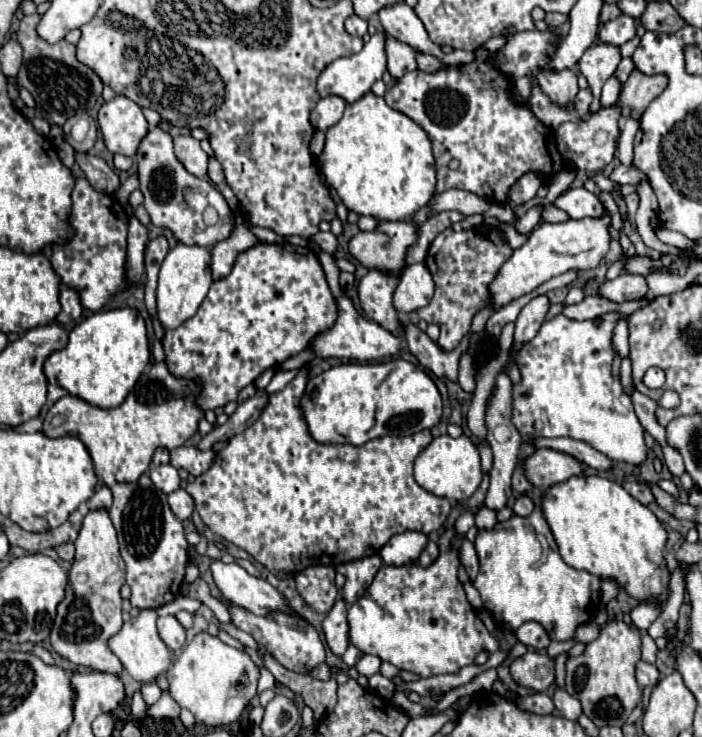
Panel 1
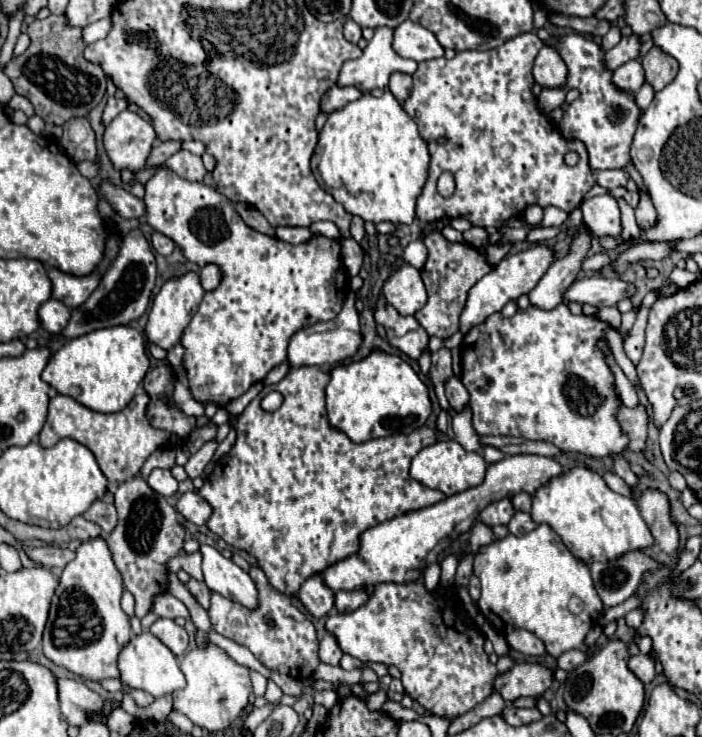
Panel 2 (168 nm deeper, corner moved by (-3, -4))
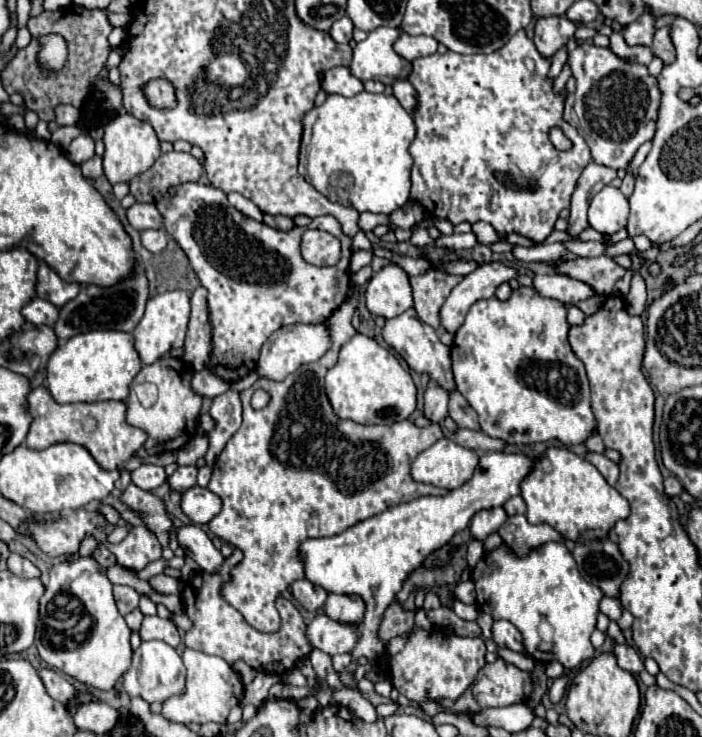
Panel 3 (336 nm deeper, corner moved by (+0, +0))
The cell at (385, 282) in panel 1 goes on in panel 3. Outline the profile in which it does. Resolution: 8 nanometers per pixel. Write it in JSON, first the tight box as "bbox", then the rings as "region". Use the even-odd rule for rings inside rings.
{"bbox":[382,309,456,393],"region":[[[408,309],[398,317],[386,319],[386,325],[382,329],[382,337],[410,365],[412,371],[426,373],[430,377],[430,381],[434,381],[438,387],[446,389],[448,393],[454,393],[456,385],[454,385],[454,377],[452,377],[452,369],[450,369],[450,347],[446,347],[438,339],[436,329],[432,329],[430,325],[426,325],[418,319],[414,309]]]}

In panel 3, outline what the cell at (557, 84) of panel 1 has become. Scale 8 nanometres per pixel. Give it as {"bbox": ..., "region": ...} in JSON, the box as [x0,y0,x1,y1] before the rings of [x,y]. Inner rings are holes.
{"bbox":[534,15,576,57],"region":[[[550,15],[550,17],[538,17],[536,29],[534,29],[534,45],[544,57],[552,57],[566,41],[574,35],[576,25],[568,21],[566,17]]]}

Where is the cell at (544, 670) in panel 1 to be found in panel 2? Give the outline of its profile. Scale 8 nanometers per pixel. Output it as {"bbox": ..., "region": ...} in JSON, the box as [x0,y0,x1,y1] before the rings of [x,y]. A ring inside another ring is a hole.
{"bbox":[495,663,553,701],"region":[[[517,663],[511,671],[503,673],[495,681],[495,689],[505,701],[517,697],[543,695],[553,683],[553,671],[541,663]]]}

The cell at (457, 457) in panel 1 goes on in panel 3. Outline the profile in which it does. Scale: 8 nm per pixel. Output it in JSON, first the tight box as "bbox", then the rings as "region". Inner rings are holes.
{"bbox":[412,437,478,489],"region":[[[442,437],[432,447],[422,451],[412,463],[412,479],[444,489],[464,485],[478,465],[478,455],[448,437]]]}

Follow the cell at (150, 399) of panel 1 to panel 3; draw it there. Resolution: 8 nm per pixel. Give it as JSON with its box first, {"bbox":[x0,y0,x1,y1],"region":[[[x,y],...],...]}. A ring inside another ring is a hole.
{"bbox":[24,387,146,469],"region":[[[34,387],[28,393],[28,413],[32,417],[30,431],[24,445],[40,451],[54,443],[76,443],[90,451],[102,469],[120,469],[146,441],[146,433],[126,423],[126,405],[122,401],[96,401],[96,403],[56,403],[46,387]]]}

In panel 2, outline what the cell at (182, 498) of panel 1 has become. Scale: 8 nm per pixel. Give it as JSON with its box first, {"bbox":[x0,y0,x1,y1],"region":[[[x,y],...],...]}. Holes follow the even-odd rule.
{"bbox":[175,491,211,525],"region":[[[193,491],[193,493],[183,493],[175,505],[175,509],[191,523],[195,525],[203,525],[209,515],[211,515],[211,507]]]}

